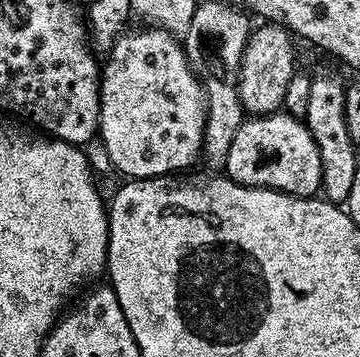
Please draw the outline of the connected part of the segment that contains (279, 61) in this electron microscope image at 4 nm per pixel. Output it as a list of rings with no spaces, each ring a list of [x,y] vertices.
[[[262,22],[251,31],[242,61],[238,67],[236,83],[238,97],[243,109],[255,116],[265,116],[267,112],[277,112],[283,107],[288,82],[296,73],[294,67],[294,44],[291,33],[281,24]]]

